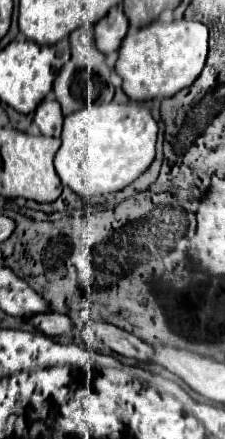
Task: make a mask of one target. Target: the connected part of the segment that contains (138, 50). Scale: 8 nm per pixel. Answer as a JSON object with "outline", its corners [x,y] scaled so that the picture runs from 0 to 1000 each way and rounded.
{"outline":[[[689,46],[644,64],[618,64],[538,96],[511,164],[547,178],[547,210],[600,228],[742,223],[796,205],[849,196],[893,169],[920,132],[920,59],[867,46],[716,50]]]}

